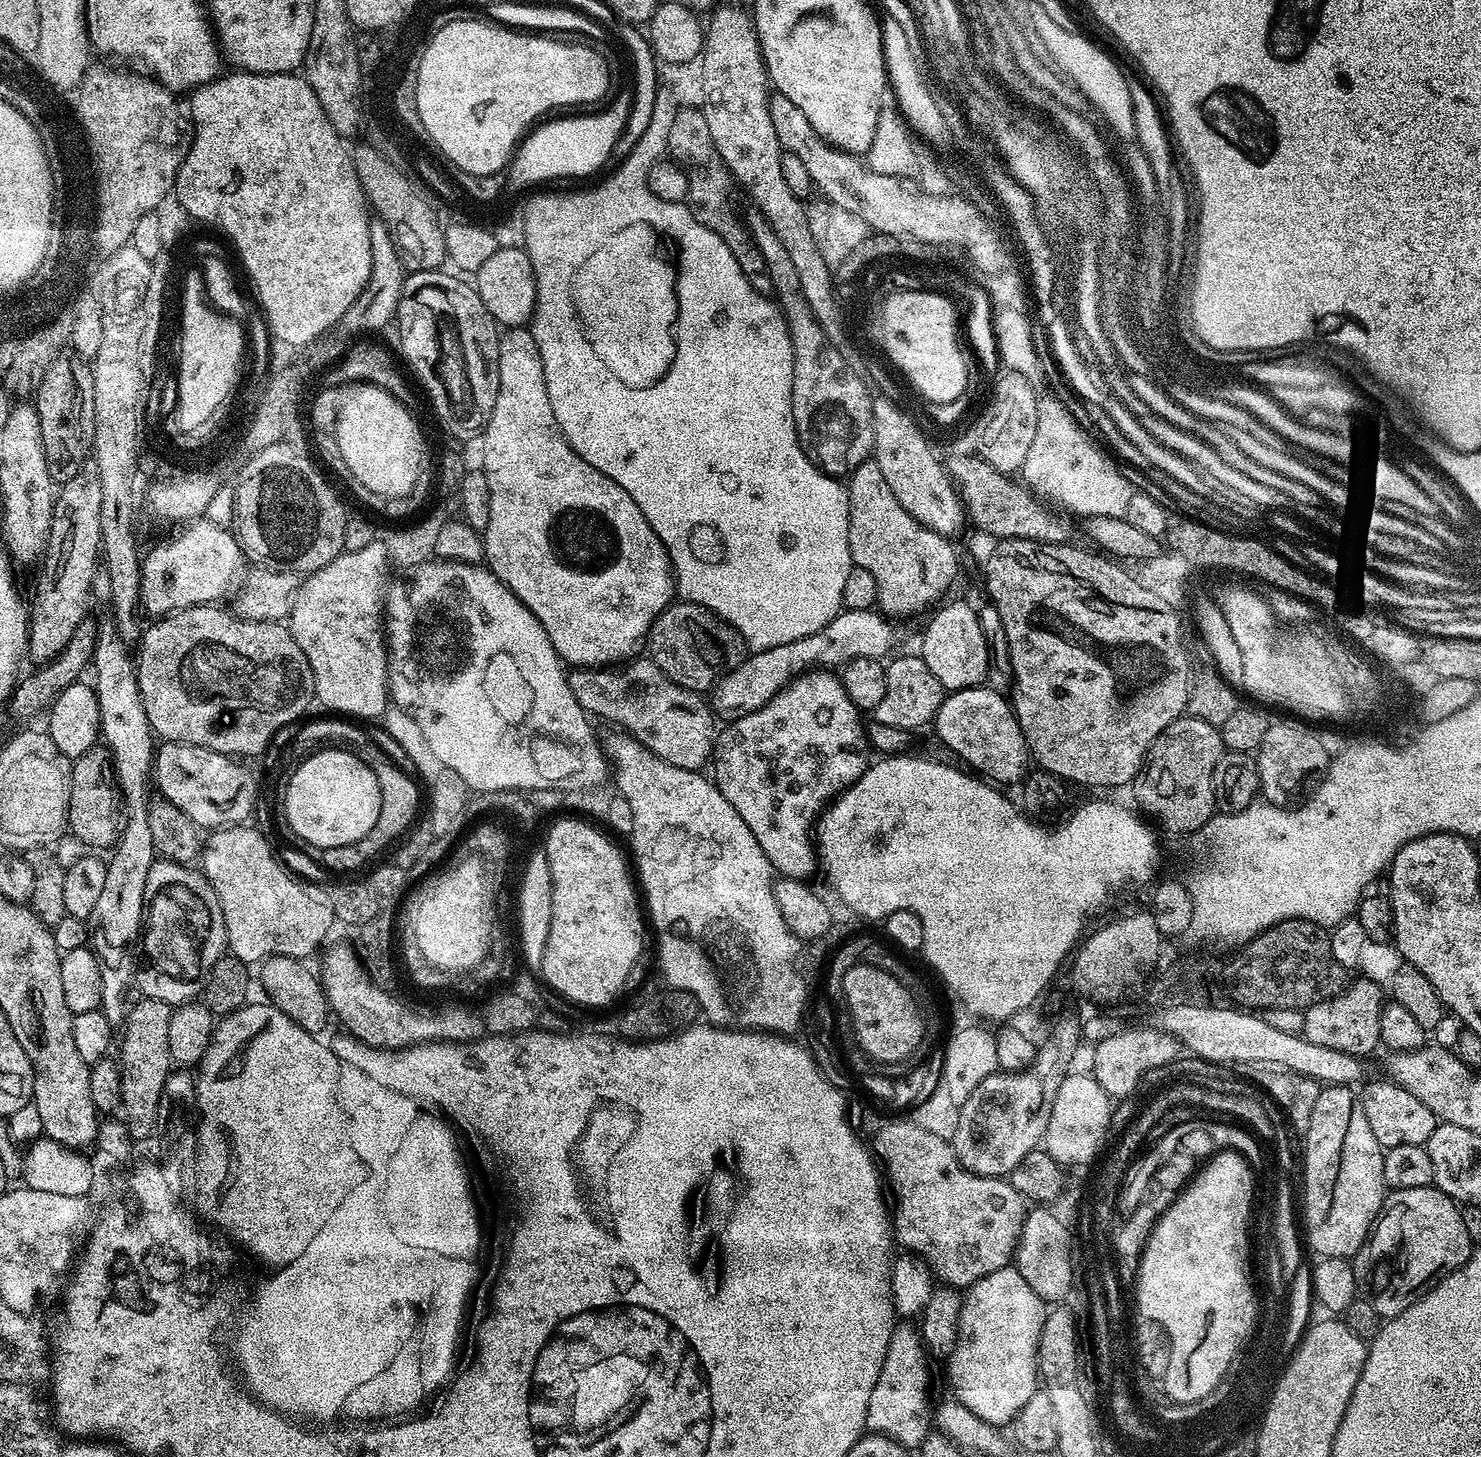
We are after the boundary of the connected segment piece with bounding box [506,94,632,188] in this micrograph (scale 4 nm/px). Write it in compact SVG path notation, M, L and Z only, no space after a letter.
M626 94L618 97L605 112L596 112L593 116L568 116L565 120L552 120L549 124L533 127L515 149L506 172L507 179L524 188L527 184L556 180L559 176L588 176L598 171L604 163L607 165L611 161L614 142L624 133L630 109L632 96Z

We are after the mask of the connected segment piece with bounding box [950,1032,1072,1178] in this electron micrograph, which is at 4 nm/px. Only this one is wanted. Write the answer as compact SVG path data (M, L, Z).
M1060 1032L1060 1052L1048 1048L1048 1052L1036 1054L1031 1067L1023 1071L997 1070L985 1078L969 1096L969 1100L955 1113L956 1129L950 1135L952 1150L961 1167L978 1176L998 1176L1011 1174L1019 1163L1032 1151L1041 1147L1044 1131L1050 1122L1052 1103L1055 1100L1059 1084L1070 1072L1069 1058L1072 1052L1072 1032Z

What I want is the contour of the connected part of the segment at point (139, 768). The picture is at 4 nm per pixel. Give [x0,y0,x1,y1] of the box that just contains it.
[87,629,156,1024]

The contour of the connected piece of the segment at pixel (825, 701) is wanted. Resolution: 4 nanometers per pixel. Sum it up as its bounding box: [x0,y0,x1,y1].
[714,670,870,880]

